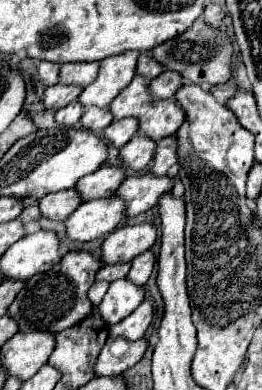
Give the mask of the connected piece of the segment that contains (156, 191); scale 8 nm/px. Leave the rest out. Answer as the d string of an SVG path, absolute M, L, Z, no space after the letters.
M136 173L120 185L116 195L126 201L126 215L132 217L152 209L164 193L172 191L172 187L174 179L168 175L160 177L154 173Z

